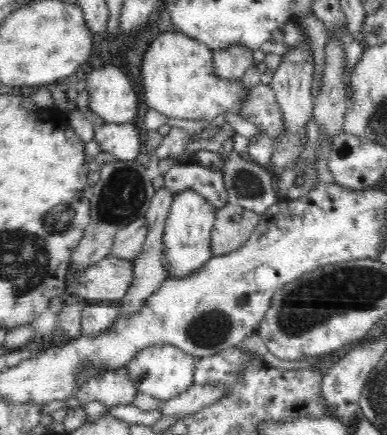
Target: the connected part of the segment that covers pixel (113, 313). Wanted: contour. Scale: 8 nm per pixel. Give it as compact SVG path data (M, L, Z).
M93 302L82 310L82 335L100 336L121 314L119 303Z

